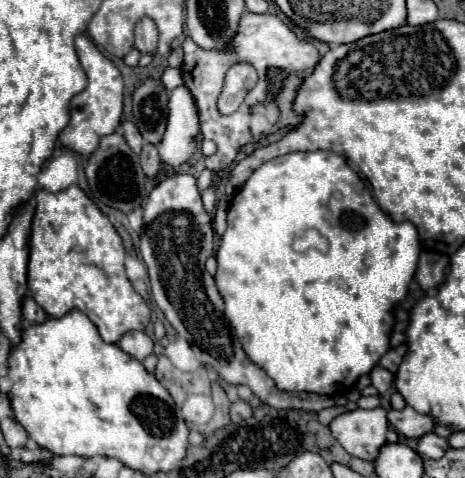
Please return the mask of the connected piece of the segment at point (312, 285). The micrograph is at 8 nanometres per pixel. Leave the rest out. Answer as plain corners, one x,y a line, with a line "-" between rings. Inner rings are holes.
318,150
318,152
292,152
292,154
284,154
284,156
278,156
278,158
272,158
272,160
264,162
246,180
246,184
238,190
238,194
234,196
232,206
228,208
228,228
222,236
222,244
216,252
216,260
218,260
216,286
218,286
218,290
220,290
220,294
224,296
224,302
226,302
224,314
226,314
228,322
234,326
242,348
248,352
248,358
252,362
260,364
260,368
264,368
268,372
268,376
276,382
276,386
280,390
286,390
286,392
316,392
316,394
334,396
334,394
330,394
330,388
334,388
334,386
344,386
344,388
354,386
356,380
362,374
368,374
378,364
378,360
388,352
390,332
392,332
392,326
396,322
394,320
394,306
398,302
402,302
406,292
408,292
408,284
414,278
414,272
416,272
416,266
418,266
418,254
420,254
420,242
418,242
416,226
412,222
394,222
386,212
382,212
380,206
376,204
376,200
366,190
364,182
346,164
346,160
342,156
338,156
336,152
324,152
324,150
-
310,226
324,232
326,238
330,240
330,250
326,254
322,254
322,252
298,254
298,252
292,250
292,238
300,234
300,228
310,228

